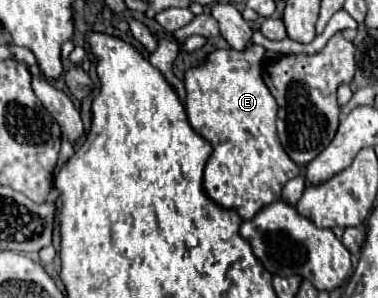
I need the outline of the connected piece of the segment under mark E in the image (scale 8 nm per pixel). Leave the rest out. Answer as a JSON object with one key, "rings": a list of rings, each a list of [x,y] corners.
{"rings":[[[252,44],[246,50],[214,50],[210,52],[204,62],[196,68],[190,68],[184,72],[184,86],[186,86],[186,114],[190,126],[204,136],[214,152],[208,158],[206,170],[204,170],[204,188],[206,194],[218,202],[224,208],[236,208],[242,220],[254,218],[262,208],[268,204],[280,200],[282,188],[288,180],[298,176],[300,166],[290,160],[290,156],[280,146],[278,134],[276,134],[276,112],[278,104],[274,96],[270,94],[268,86],[262,80],[262,62],[264,62],[266,48]]]}

